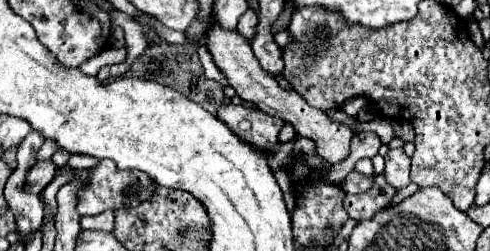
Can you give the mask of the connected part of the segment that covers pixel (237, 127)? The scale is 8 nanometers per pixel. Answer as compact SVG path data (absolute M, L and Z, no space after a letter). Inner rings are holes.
M234 103L220 105L216 117L220 117L236 137L252 143L262 151L270 151L276 145L276 135L284 123L282 119L270 117L260 109L246 109Z

